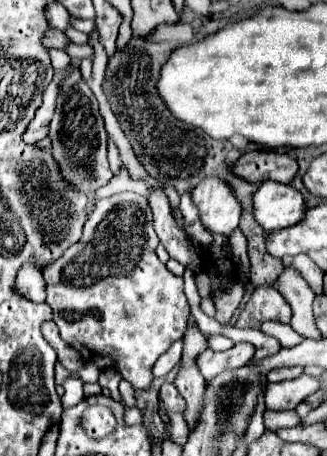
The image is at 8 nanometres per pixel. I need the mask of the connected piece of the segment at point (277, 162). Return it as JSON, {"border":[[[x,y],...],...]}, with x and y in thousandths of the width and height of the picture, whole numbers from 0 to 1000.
{"border":[[[771,331],[771,336],[746,336],[716,357],[709,375],[722,388],[765,401],[801,401],[820,393],[850,401],[887,401],[911,375],[911,357],[881,336]]]}

